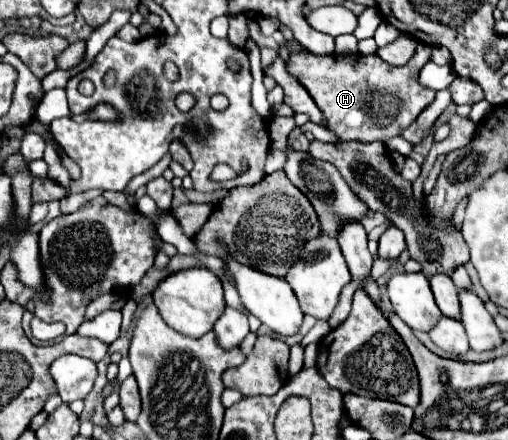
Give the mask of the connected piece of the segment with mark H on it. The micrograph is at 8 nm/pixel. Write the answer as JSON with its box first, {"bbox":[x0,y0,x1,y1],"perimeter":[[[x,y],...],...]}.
{"bbox":[286,43,436,143],"perimeter":[[[420,43],[414,57],[408,61],[404,67],[392,67],[384,59],[380,59],[376,53],[374,55],[362,55],[362,53],[352,53],[352,55],[314,55],[314,53],[296,53],[290,55],[286,61],[286,69],[292,77],[296,77],[304,89],[310,93],[314,103],[320,107],[320,111],[326,115],[328,129],[334,131],[336,135],[342,137],[342,141],[362,141],[362,143],[386,143],[388,139],[400,135],[420,113],[424,107],[428,107],[434,101],[436,91],[422,87],[418,83],[418,73],[420,69],[430,61],[432,47]]]}

